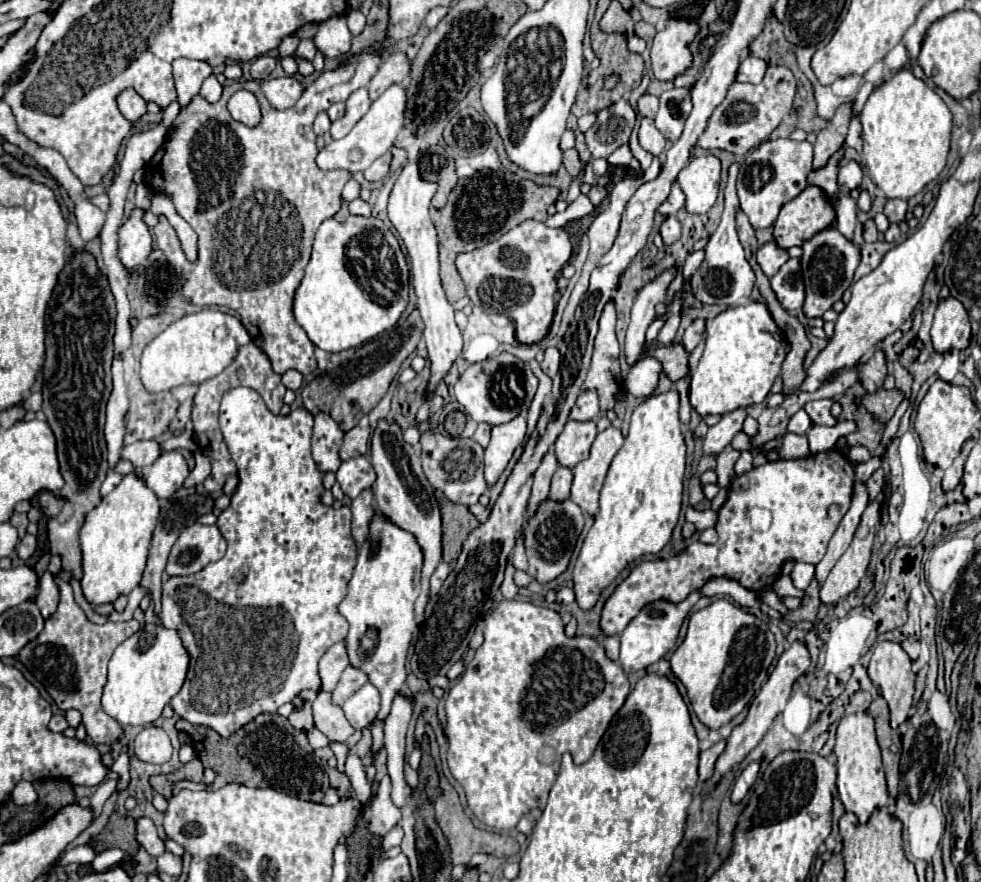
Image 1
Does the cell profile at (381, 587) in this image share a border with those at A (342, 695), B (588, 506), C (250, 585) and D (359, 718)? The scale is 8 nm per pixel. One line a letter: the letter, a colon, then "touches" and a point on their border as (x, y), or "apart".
A: touches (360, 670)
B: apart
C: touches (345, 596)
D: touches (378, 692)

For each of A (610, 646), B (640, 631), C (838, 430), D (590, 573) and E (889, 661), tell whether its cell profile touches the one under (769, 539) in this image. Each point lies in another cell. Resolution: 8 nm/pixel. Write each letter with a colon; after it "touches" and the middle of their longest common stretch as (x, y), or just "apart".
A: touches (611, 634)
B: touches (653, 602)
C: touches (822, 451)
D: touches (640, 559)
E: apart

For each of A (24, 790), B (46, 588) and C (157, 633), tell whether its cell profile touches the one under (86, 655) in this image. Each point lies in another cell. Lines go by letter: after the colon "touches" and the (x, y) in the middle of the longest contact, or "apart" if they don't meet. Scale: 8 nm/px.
A: apart
B: touches (58, 601)
C: touches (106, 679)

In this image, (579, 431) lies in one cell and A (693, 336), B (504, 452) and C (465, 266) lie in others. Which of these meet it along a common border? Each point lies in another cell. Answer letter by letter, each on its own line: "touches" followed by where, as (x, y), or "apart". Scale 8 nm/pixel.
A: apart
B: apart
C: apart

